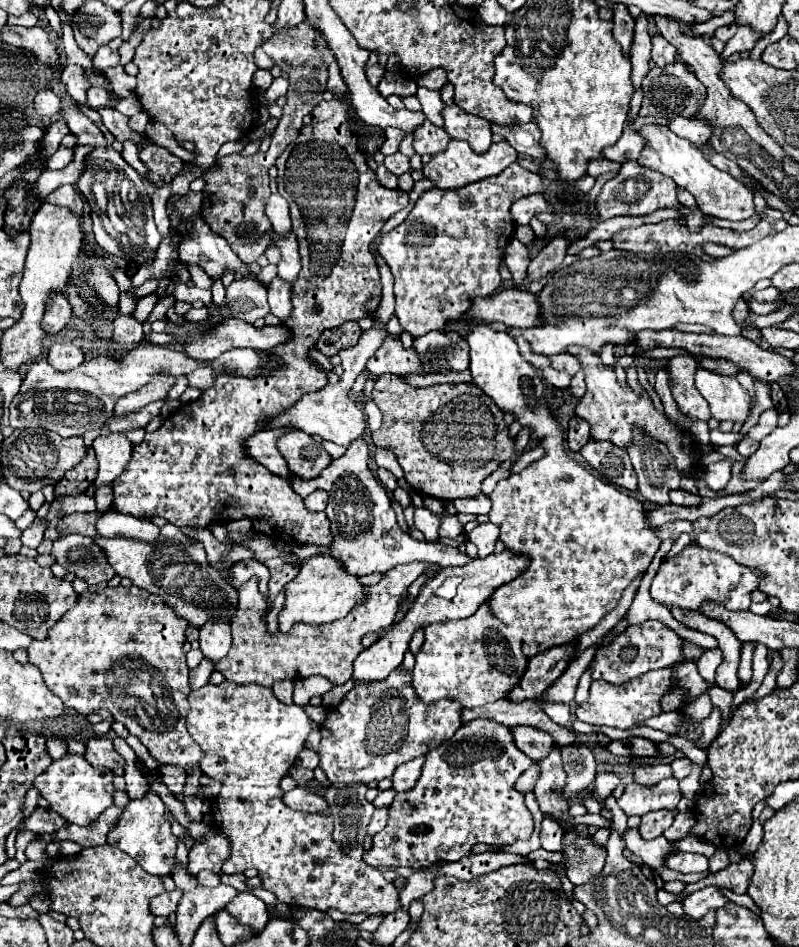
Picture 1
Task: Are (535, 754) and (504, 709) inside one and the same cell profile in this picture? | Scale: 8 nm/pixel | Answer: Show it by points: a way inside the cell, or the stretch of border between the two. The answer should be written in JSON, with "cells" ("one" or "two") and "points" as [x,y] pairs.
{"cells":"two","points":[[511,729],[513,729],[515,726],[522,725],[534,726],[539,730],[543,730],[543,732],[548,732],[556,740],[557,746]]}

